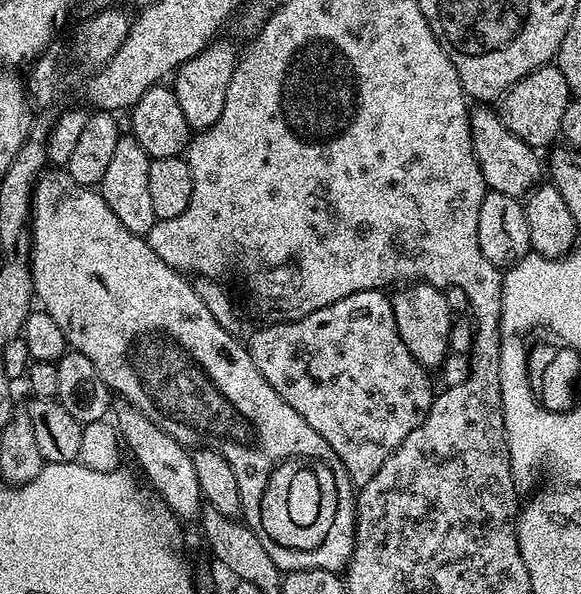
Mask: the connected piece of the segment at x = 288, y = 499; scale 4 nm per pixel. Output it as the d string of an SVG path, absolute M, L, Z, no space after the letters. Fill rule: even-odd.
M52 166L40 173L36 177L36 182L32 186L32 219L30 221L30 235L32 238L32 255L30 257L30 267L32 270L32 290L39 307L58 322L62 334L68 339L68 347L71 351L86 354L90 362L94 362L94 370L106 382L109 393L120 395L119 399L125 404L131 404L143 416L150 418L154 426L166 430L170 438L174 438L185 446L207 446L209 449L218 451L226 462L230 462L230 470L234 470L234 478L238 478L238 494L240 495L240 510L242 520L248 528L257 535L262 542L263 549L270 558L277 564L281 573L287 574L298 570L326 570L327 572L339 573L352 557L352 547L356 544L356 497L354 485L346 466L334 454L334 450L316 431L306 423L306 418L278 394L262 378L258 366L254 366L252 356L247 347L235 336L231 336L214 320L213 315L207 308L206 303L195 292L193 285L181 273L176 272L170 266L163 264L154 254L154 250L148 245L147 239L142 236L135 236L118 218L114 215L114 210L106 206L106 202L100 197L99 191L95 187L79 184L70 178L67 170L60 166Z

